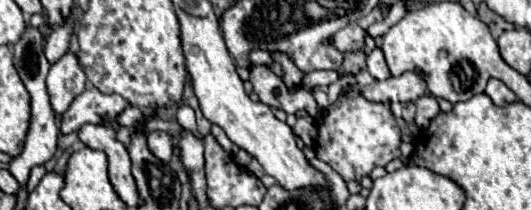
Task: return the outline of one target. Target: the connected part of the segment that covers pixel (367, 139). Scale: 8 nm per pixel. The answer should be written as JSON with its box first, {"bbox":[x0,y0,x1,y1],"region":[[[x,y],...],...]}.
{"bbox":[316,86,401,182],"region":[[[350,86],[350,94],[348,96],[340,96],[328,110],[326,116],[320,118],[318,122],[318,140],[316,140],[316,156],[320,160],[324,160],[326,164],[330,164],[346,182],[350,180],[360,180],[362,176],[368,176],[376,166],[386,166],[390,160],[400,158],[401,132],[392,112],[378,102],[370,102],[366,100],[360,92],[358,86]]]}

